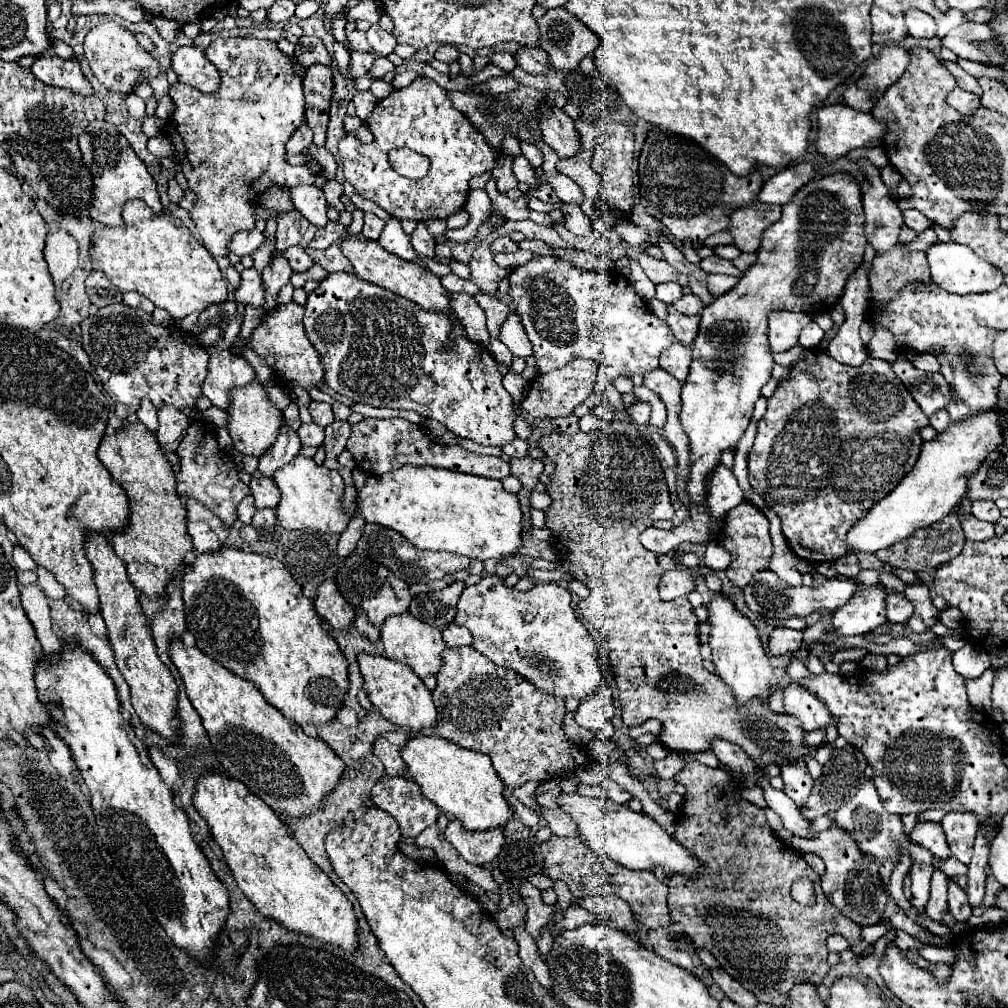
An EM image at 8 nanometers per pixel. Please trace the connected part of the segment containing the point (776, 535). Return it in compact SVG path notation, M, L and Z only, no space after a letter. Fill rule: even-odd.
M753 489L751 491L745 491L745 499L747 501L753 501L753 505L757 505L765 513L765 517L769 519L769 523L771 523L771 537L773 537L775 551L771 555L769 571L773 571L777 577L781 577L789 585L801 585L801 573L795 567L795 559L797 557L789 549L789 545L787 545L787 541L785 541L785 537L781 533L781 519L765 505L763 497L757 495Z

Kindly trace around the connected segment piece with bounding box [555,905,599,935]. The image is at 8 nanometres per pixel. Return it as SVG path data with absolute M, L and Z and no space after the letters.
M571 905L565 913L563 913L563 921L555 925L555 935L559 935L563 929L575 929L583 923L599 923L597 917L593 917L589 911L577 907L577 905Z

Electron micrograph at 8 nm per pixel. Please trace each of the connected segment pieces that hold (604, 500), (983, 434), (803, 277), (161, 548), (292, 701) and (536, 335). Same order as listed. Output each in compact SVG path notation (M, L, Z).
M619 417L611 423L603 423L593 431L577 431L573 435L549 433L537 441L537 447L545 453L549 461L555 463L555 471L545 491L551 497L551 505L545 511L545 527L551 531L551 543L557 543L565 549L563 571L573 579L585 583L591 591L587 599L577 603L581 615L599 631L601 635L601 653L609 657L609 667L613 671L621 717L627 727L645 723L647 719L661 721L659 741L669 751L681 753L699 753L707 751L709 743L715 737L723 737L739 745L757 765L765 767L767 763L783 765L783 761L795 761L809 753L809 747L803 745L805 731L801 723L791 715L779 715L763 705L761 701L751 701L747 709L735 705L731 691L715 677L705 671L699 655L699 637L697 637L697 615L686 596L671 601L661 601L657 593L657 583L663 574L659 568L657 555L647 551L639 543L641 531L651 527L659 519L671 519L675 509L669 499L667 483L659 459L653 453L651 443L641 435L631 417Z
M995 405L987 413L951 421L951 425L933 441L925 441L915 467L905 475L899 487L895 487L881 503L873 505L863 521L857 521L857 525L851 527L847 533L849 553L875 553L909 537L915 529L947 517L963 499L969 479L977 473L987 453L993 453L999 445L1003 445L997 411L999 407Z
M835 173L835 175L809 181L785 205L785 215L781 215L781 219L775 225L763 231L755 265L751 265L743 273L739 283L731 291L717 297L711 305L707 305L701 311L699 333L691 345L693 361L689 365L689 375L681 391L683 409L679 413L691 449L691 479L687 489L693 503L707 505L705 503L707 475L721 459L721 451L733 449L739 443L741 435L745 433L751 421L753 405L759 399L759 391L771 379L773 357L769 351L765 351L767 313L775 309L803 311L809 315L831 311L837 305L839 297L843 295L843 287L849 275L863 259L863 249L867 245L863 225L865 225L865 217L863 217L859 181L855 181L849 173Z
M141 421L127 423L113 435L103 435L97 457L125 489L131 511L125 529L111 533L111 545L127 563L131 583L141 593L159 597L165 593L173 571L183 563L185 555L193 551L191 537L187 533L187 509L181 505L175 491L175 473L163 455L155 433L151 433Z
M221 547L213 553L197 553L195 561L181 575L181 587L187 627L205 655L213 657L235 675L251 681L273 707L299 725L321 725L337 715L349 689L347 661L339 653L335 639L321 627L313 601L303 595L301 585L291 577L283 563L235 547Z
M533 257L509 273L509 295L513 299L515 313L521 317L521 325L533 343L533 357L539 373L555 371L569 361L583 357L593 359L599 367L603 367L603 373L609 371L609 381L619 375L643 375L659 369L661 349L675 341L675 335L667 323L649 311L647 303L635 293L633 285L617 271L585 271L557 257Z

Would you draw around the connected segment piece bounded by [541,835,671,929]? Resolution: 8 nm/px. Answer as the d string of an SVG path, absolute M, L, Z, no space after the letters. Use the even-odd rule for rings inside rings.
M553 835L549 841L541 843L543 851L543 875L547 875L551 881L563 881L567 883L573 897L589 897L589 895L617 895L623 901L631 905L633 915L639 919L639 923L647 929L659 929L667 927L671 923L669 909L667 909L667 885L663 885L653 871L631 871L623 869L619 863L611 861L609 857L599 857L597 853L591 853L579 839L575 837L557 837Z

